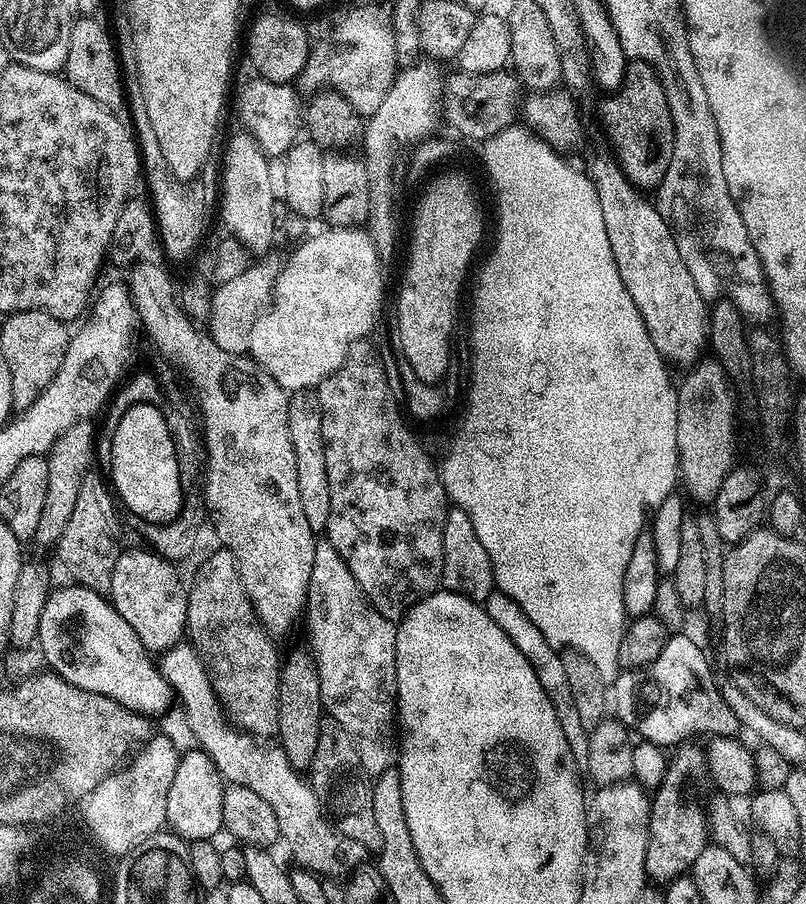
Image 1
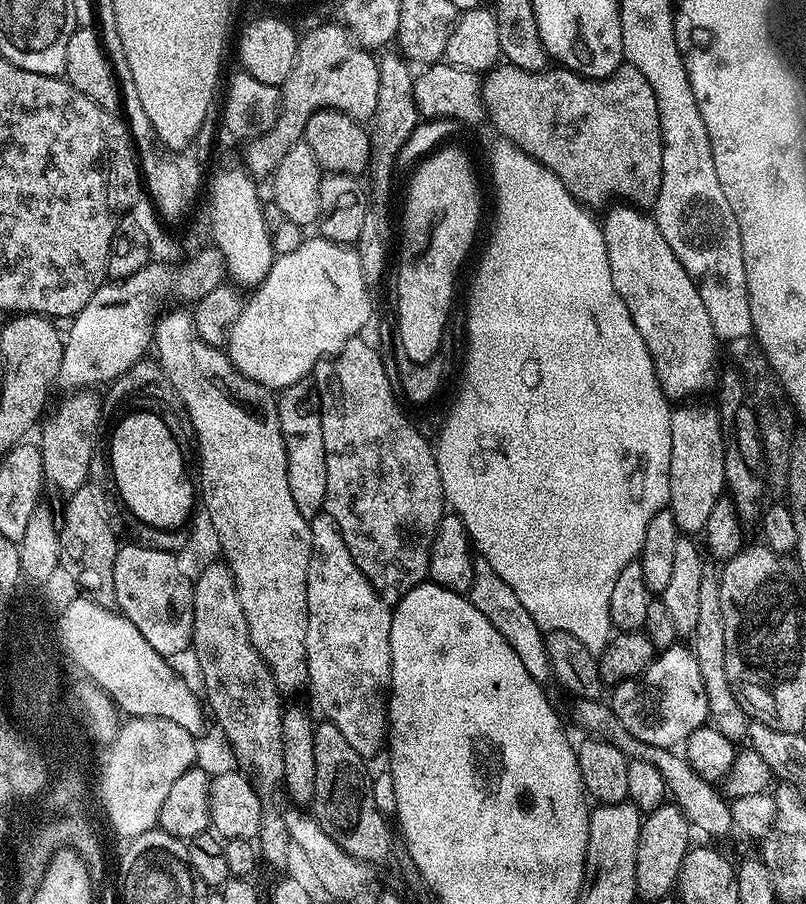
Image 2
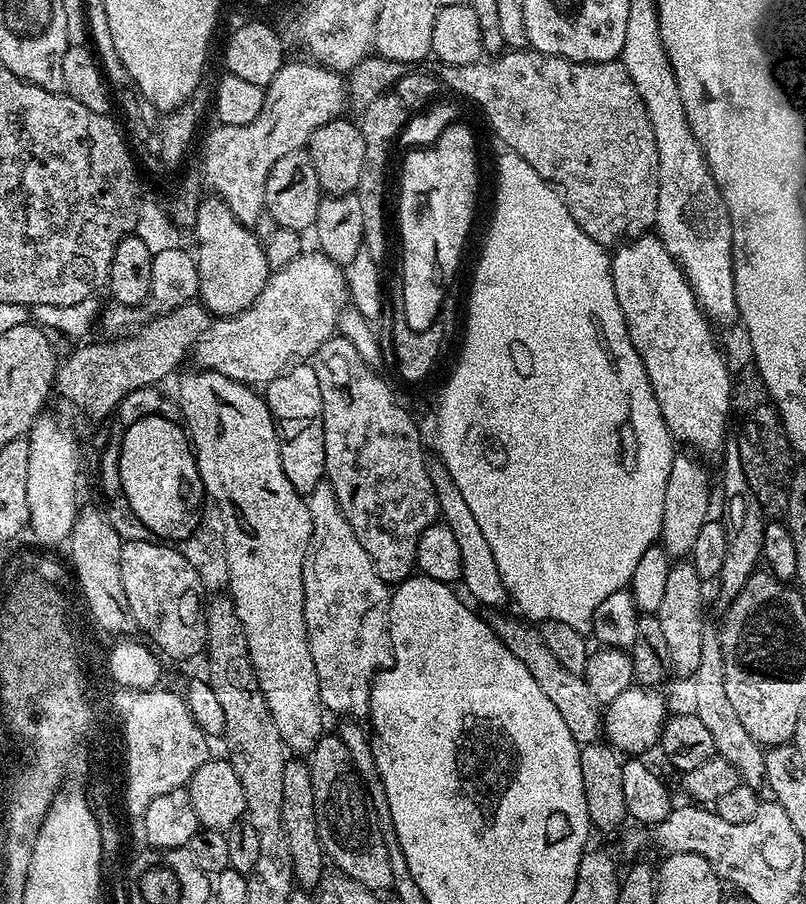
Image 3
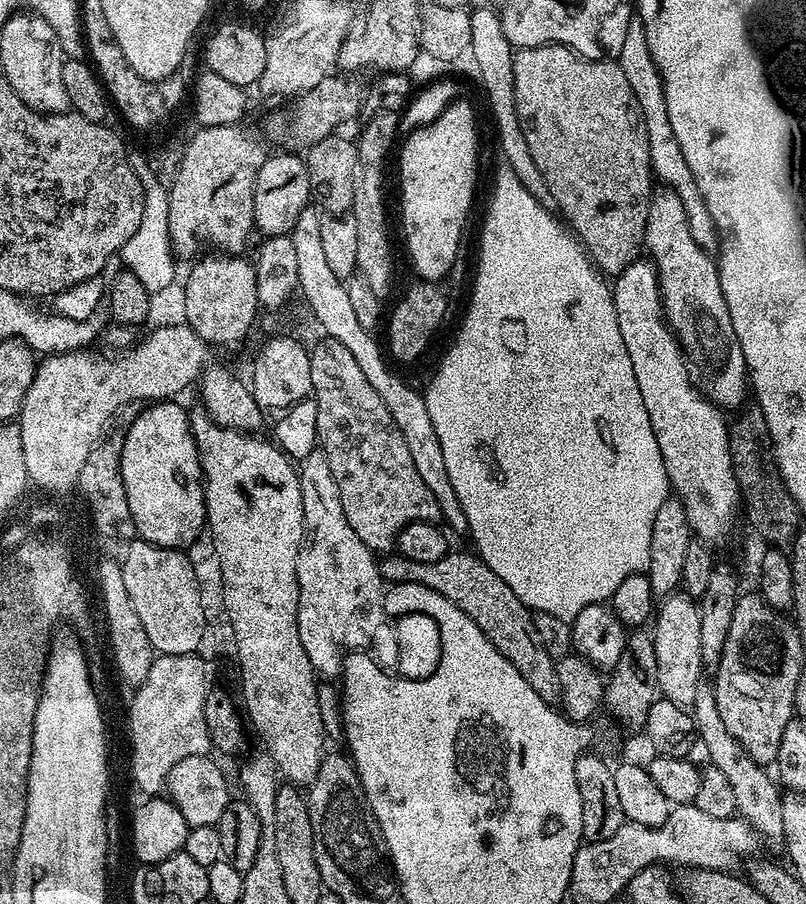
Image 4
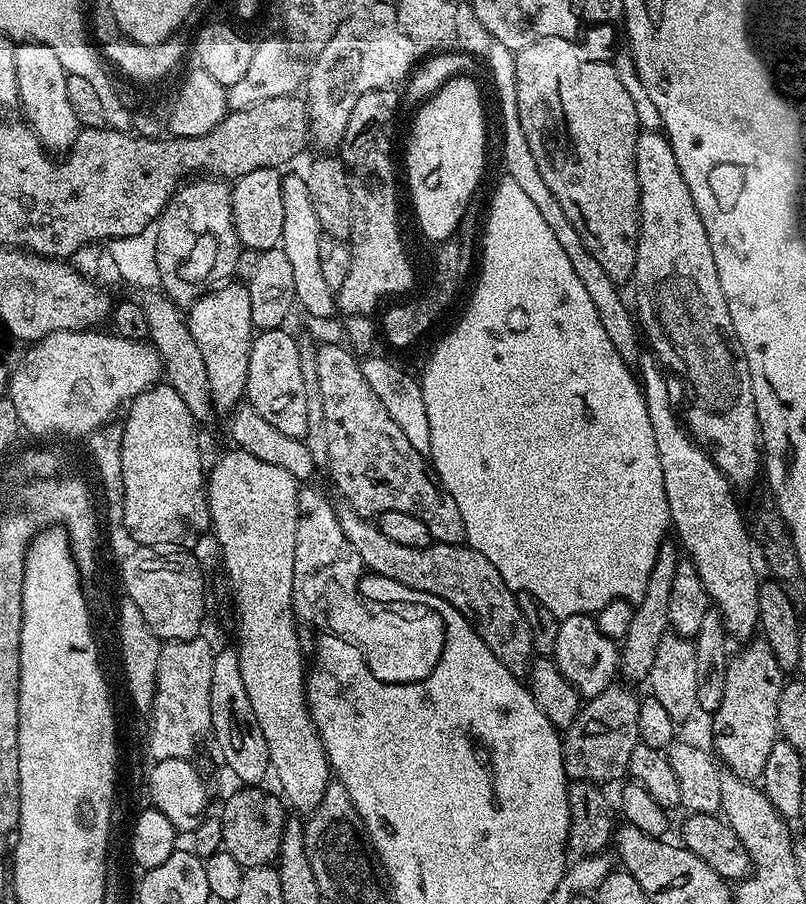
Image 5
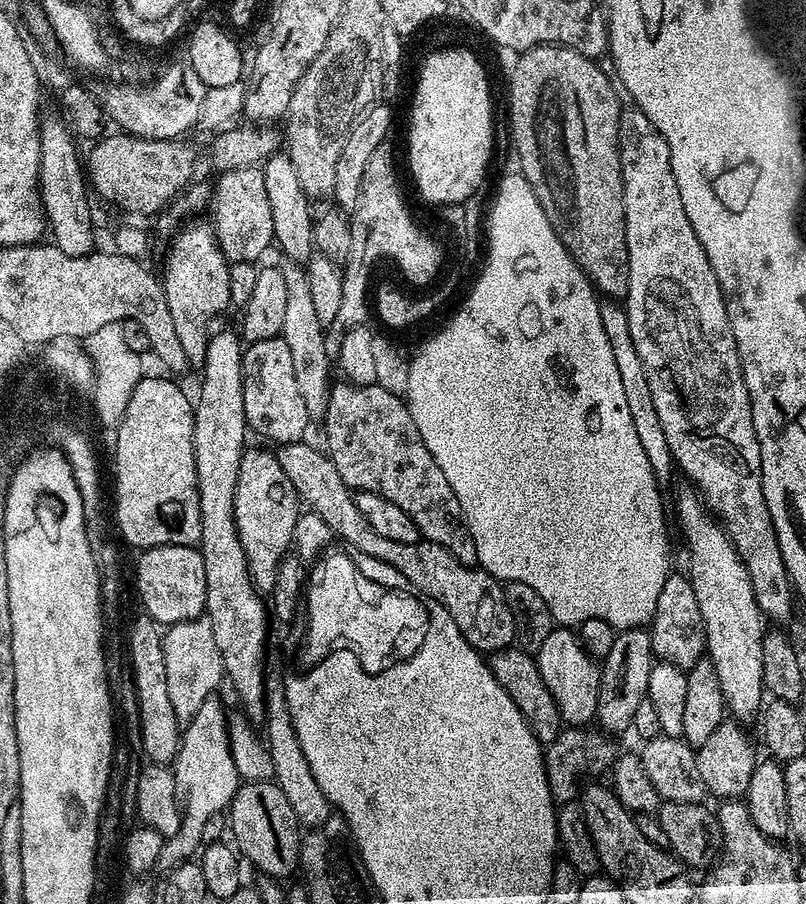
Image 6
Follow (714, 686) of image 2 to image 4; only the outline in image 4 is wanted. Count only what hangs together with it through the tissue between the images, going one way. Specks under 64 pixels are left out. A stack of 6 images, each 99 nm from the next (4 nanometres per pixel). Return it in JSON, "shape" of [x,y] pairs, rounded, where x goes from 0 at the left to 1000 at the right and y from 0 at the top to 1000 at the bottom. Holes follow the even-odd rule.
{"shape":[[[868,756],[866,768],[861,768],[861,777],[856,781],[856,787],[859,796],[864,800],[862,813],[873,822],[873,827],[878,831],[877,844],[885,850],[896,852],[901,865],[906,865],[906,874],[911,874],[911,887],[917,906],[924,907],[938,919],[944,930],[953,933],[954,929],[955,933],[967,935],[973,927],[970,918],[973,881],[964,864],[957,857],[953,860],[948,855],[952,854],[949,846],[935,843],[935,838],[931,838],[931,834],[926,834],[926,830],[916,825],[911,812],[901,808],[901,799],[896,799],[896,793],[891,791],[888,763],[882,756]]]}

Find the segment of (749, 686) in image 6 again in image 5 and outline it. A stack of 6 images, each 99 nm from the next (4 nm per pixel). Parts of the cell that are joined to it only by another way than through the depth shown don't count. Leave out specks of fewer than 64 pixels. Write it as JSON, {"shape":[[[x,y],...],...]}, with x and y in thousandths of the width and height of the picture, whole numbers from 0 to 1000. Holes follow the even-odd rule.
{"shape":[[[795,393],[793,407],[792,421],[801,445],[806,487],[816,502],[816,511],[821,511],[819,523],[826,538],[833,583],[844,592],[842,605],[866,631],[866,639],[871,639],[880,665],[893,678],[900,699],[904,705],[914,704],[918,710],[927,709],[942,691],[940,655],[945,642],[938,638],[938,624],[933,621],[935,597],[913,559],[914,545],[898,522],[891,520],[882,503],[854,481],[840,452],[839,456],[834,452],[830,417],[814,402],[813,394]]]}

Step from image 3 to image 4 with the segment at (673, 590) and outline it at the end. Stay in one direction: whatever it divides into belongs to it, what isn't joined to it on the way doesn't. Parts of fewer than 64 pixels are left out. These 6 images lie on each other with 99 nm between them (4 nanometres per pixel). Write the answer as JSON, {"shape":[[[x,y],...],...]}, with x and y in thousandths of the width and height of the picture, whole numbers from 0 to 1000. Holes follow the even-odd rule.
{"shape":[[[852,657],[823,660],[811,677],[814,696],[808,696],[806,702],[815,733],[814,760],[823,773],[845,781],[857,781],[861,777],[861,768],[866,768],[866,759],[875,744],[866,707],[867,687],[867,667]]]}

